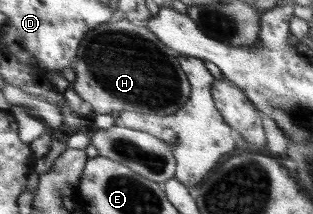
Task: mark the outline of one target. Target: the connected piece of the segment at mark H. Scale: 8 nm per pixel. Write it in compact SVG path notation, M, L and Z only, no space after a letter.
M131 20L113 21L95 28L85 36L80 48L80 58L75 66L77 81L71 86L89 100L97 113L111 114L118 110L131 112L157 112L159 116L169 116L185 106L191 95L191 84L187 73L179 68L177 54L172 53L168 46L156 37L152 30L143 26L135 26Z

